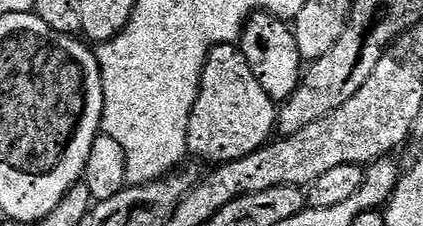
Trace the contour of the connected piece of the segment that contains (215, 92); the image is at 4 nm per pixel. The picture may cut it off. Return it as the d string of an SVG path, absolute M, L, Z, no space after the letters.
M235 44L215 46L203 65L199 95L189 120L187 148L192 155L208 158L211 164L237 161L272 141L279 112L275 99L261 88L242 49Z

